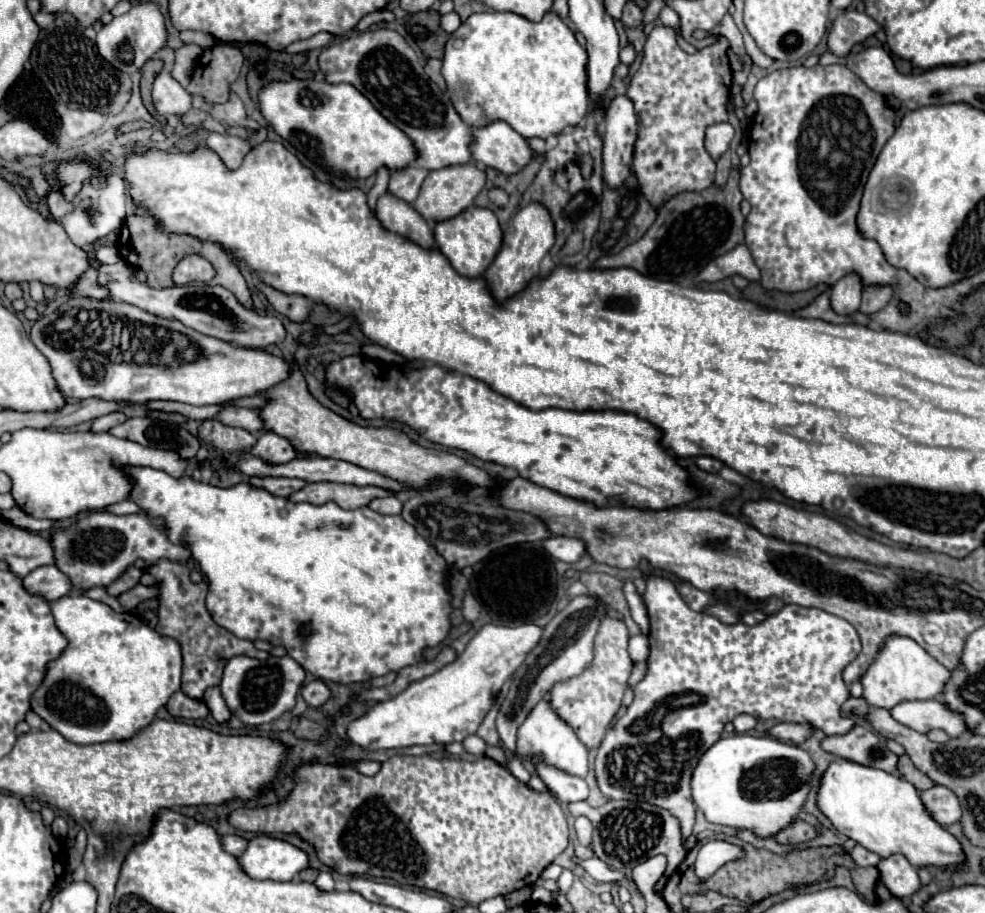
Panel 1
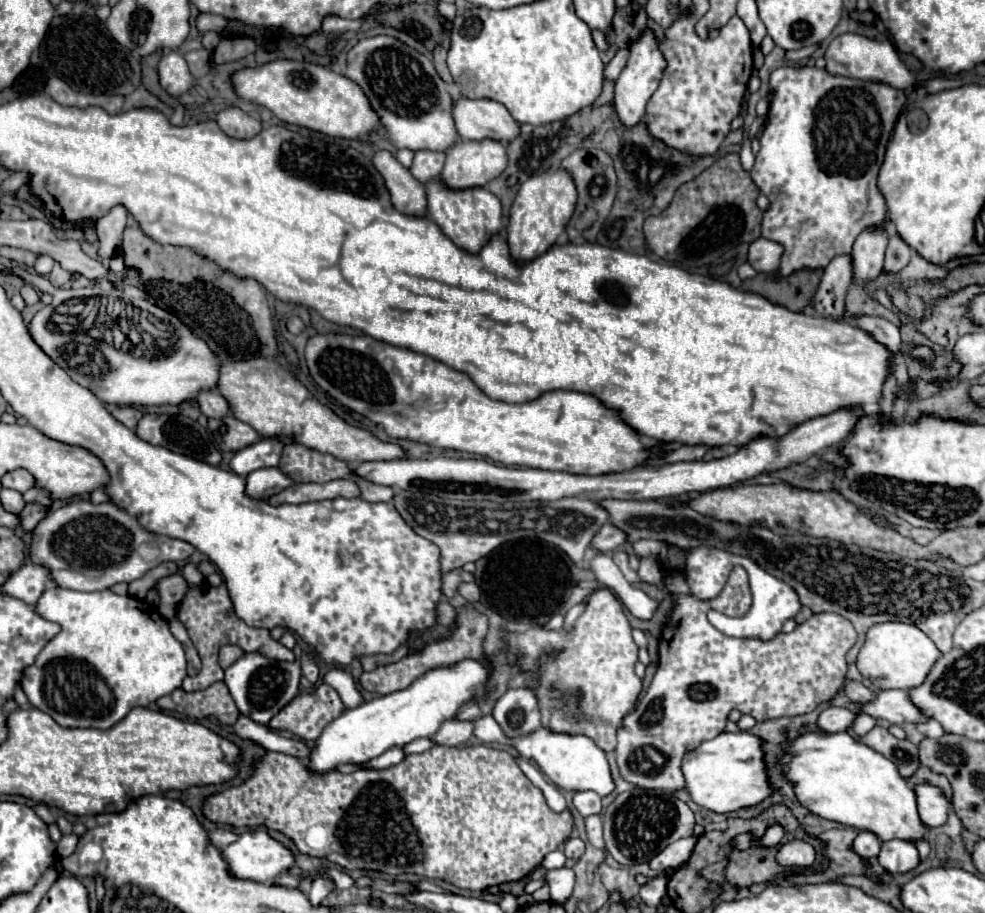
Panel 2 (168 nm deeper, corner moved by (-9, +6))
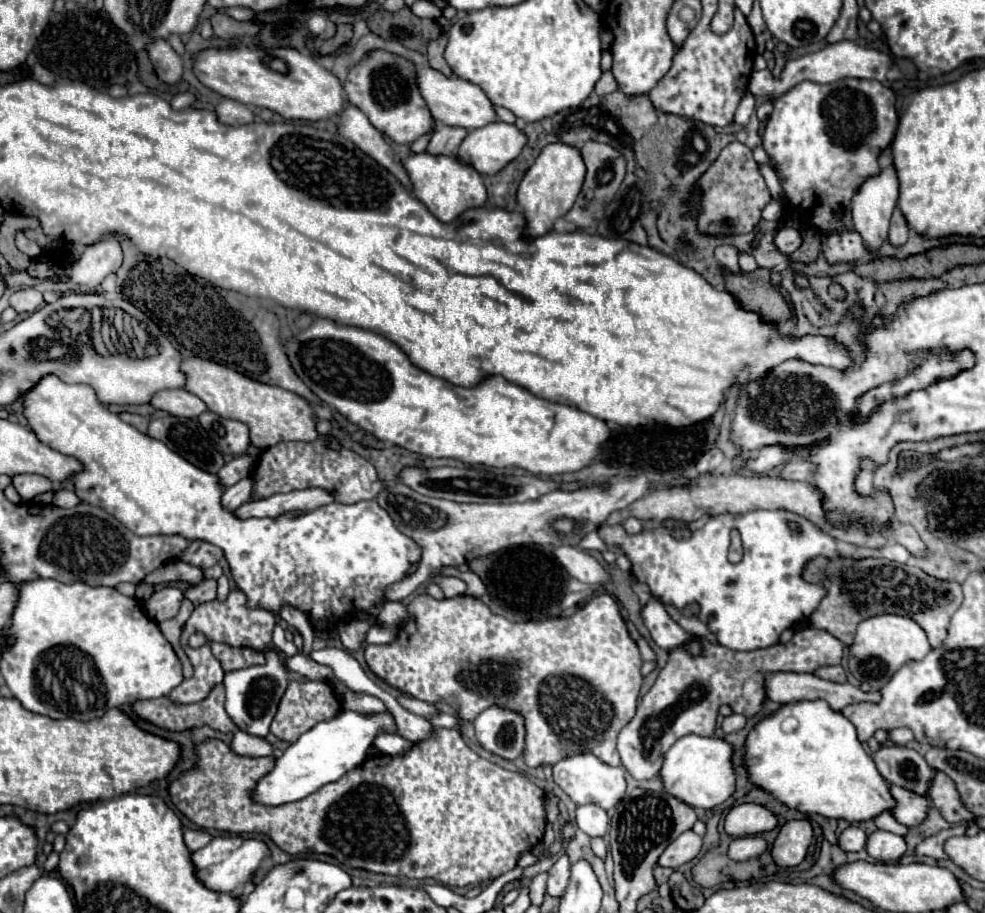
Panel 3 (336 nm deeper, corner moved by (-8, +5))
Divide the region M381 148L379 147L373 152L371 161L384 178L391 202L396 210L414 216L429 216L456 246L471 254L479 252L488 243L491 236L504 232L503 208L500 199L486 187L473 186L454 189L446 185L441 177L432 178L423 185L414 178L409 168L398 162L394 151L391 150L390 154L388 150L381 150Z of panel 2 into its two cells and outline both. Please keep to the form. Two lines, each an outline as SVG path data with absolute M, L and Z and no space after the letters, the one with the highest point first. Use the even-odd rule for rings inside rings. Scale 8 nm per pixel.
M381 148L373 152L371 161L385 180L394 208L404 214L427 215L425 186L414 178L409 168L398 162L394 151L391 150L390 154Z
M441 177L424 183L427 198L427 216L456 244L456 246L476 254L491 236L504 232L502 205L493 192L486 187L473 186L464 189L450 188Z

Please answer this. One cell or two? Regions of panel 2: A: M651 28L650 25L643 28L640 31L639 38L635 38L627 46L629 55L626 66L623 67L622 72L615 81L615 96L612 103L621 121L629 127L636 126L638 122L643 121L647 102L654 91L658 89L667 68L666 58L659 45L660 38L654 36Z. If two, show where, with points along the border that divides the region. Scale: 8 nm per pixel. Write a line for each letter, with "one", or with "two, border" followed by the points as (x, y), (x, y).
A: one

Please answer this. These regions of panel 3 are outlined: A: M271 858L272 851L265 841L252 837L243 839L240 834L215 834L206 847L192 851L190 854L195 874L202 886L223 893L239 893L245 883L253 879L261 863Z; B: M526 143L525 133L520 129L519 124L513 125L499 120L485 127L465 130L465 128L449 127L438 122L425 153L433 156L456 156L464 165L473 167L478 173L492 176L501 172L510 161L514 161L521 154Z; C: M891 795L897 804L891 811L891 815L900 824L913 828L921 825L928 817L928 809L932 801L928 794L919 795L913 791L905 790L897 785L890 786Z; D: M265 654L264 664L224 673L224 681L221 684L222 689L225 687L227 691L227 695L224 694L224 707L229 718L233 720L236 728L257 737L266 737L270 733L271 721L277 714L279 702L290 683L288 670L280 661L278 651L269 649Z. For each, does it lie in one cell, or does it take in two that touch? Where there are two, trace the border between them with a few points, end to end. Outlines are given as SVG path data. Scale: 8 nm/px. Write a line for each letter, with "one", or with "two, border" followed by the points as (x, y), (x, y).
A: one
B: two, border (468, 130), (456, 148), (454, 155)
C: one
D: one

